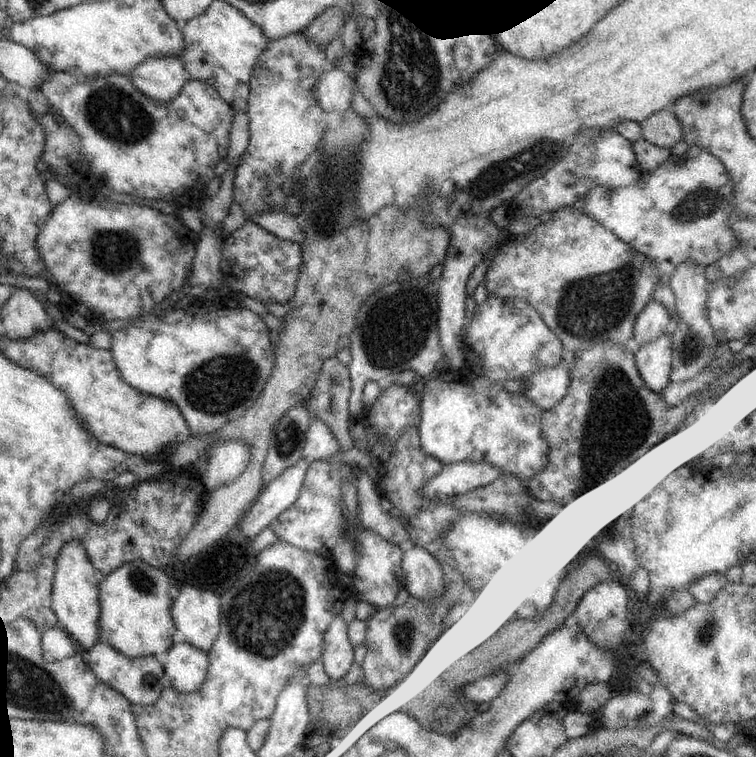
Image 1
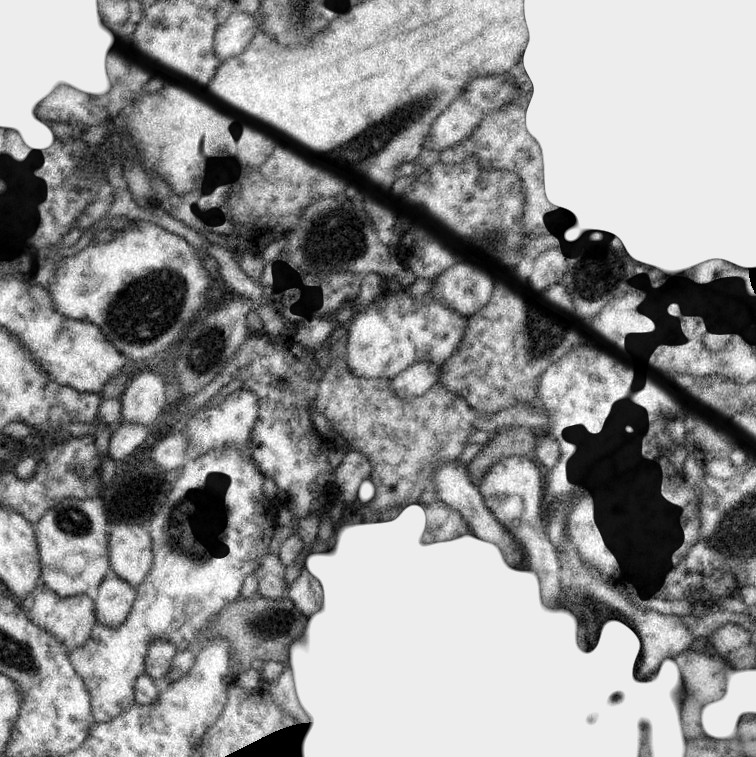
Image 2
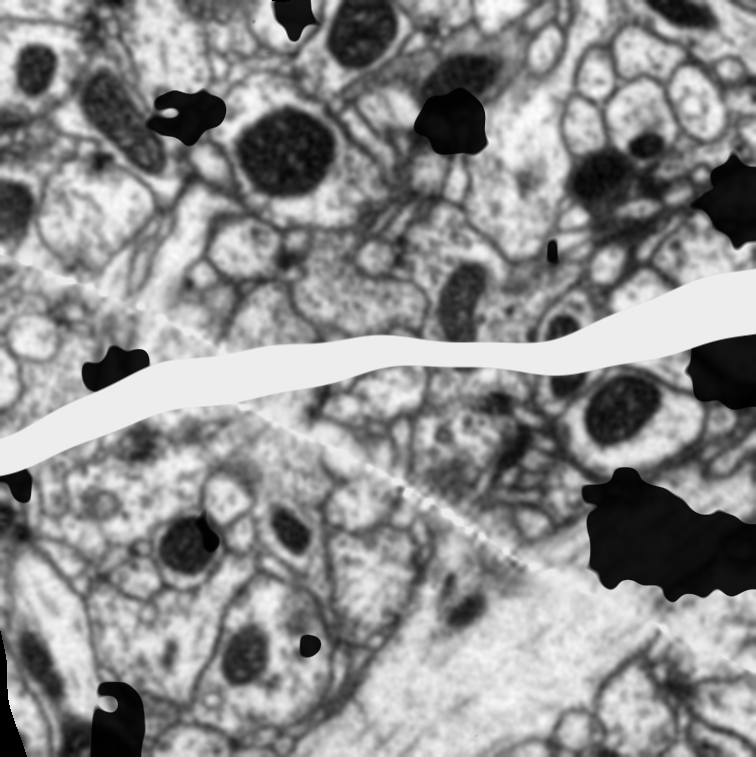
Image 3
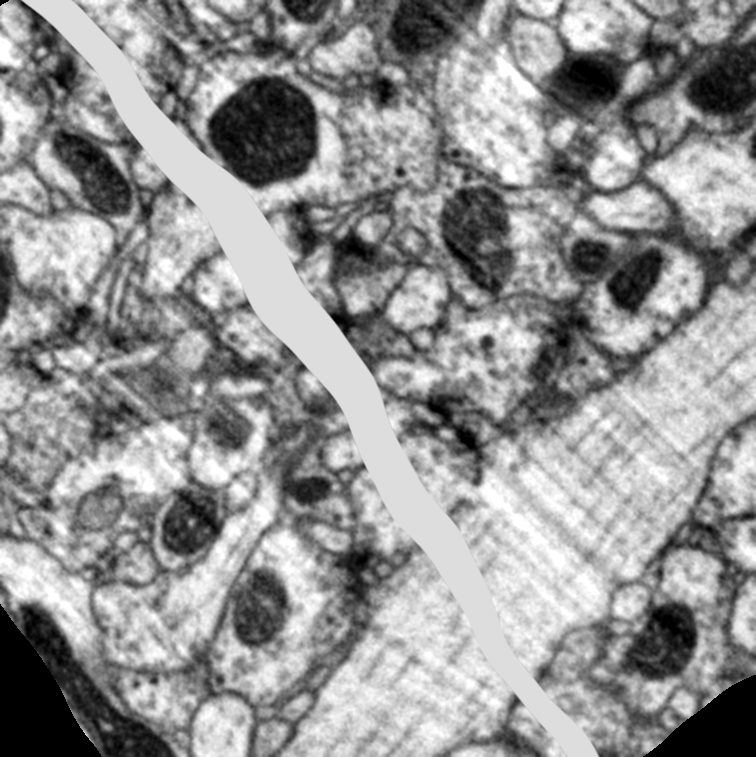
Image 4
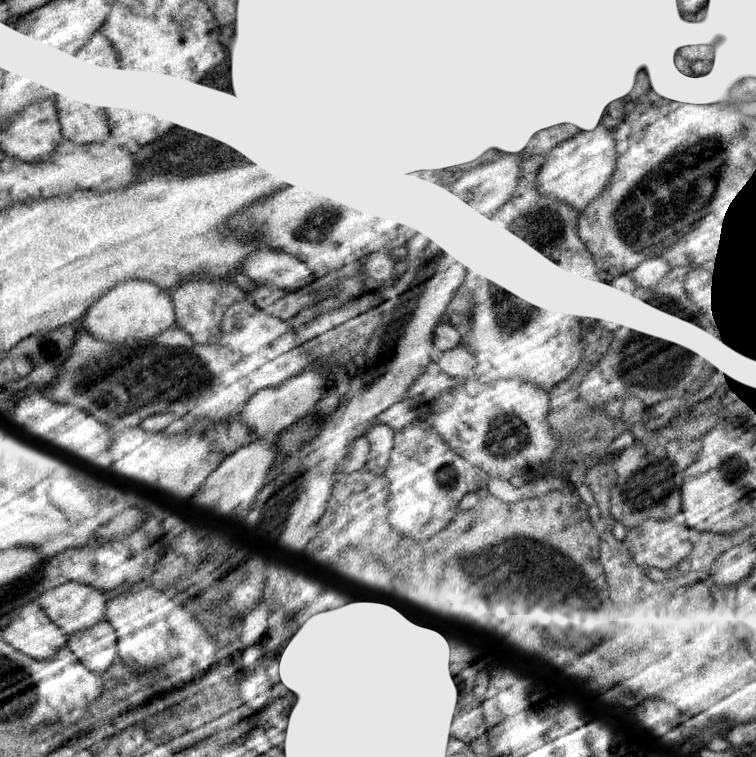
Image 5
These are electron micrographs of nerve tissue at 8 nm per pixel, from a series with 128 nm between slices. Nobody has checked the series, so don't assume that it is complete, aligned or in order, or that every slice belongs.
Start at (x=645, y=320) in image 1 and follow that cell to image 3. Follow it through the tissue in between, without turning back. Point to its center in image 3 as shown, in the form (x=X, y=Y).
(x=238, y=537)

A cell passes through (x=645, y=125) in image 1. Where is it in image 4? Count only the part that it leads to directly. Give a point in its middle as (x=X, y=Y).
(x=268, y=736)

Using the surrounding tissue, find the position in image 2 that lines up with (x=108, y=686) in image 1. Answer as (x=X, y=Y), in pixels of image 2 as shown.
(x=44, y=622)

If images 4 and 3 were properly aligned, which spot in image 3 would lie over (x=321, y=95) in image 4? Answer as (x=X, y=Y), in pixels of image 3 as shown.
(x=351, y=130)

